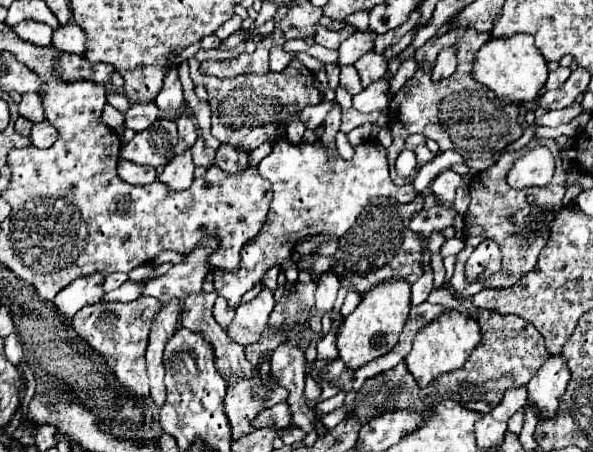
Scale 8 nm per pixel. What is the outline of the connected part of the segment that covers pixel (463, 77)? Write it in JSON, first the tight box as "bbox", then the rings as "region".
{"bbox":[387,29,523,171],"region":[[[451,29],[443,37],[429,39],[423,47],[415,51],[415,59],[419,59],[419,63],[423,63],[425,59],[433,63],[437,59],[437,53],[443,47],[457,45],[457,71],[451,77],[439,83],[433,83],[429,73],[423,73],[421,69],[417,69],[417,73],[391,97],[391,103],[387,109],[387,117],[389,117],[387,125],[393,135],[393,145],[387,149],[389,167],[393,165],[391,171],[395,171],[395,159],[403,151],[405,139],[413,133],[421,133],[427,139],[433,139],[435,143],[439,143],[439,149],[443,151],[453,149],[465,159],[491,157],[497,151],[501,151],[505,145],[517,141],[523,135],[523,129],[517,123],[519,107],[505,101],[501,107],[501,101],[497,99],[497,95],[491,89],[475,83],[471,77],[475,53],[485,41],[489,41],[489,37],[491,37],[489,33],[479,33],[475,29],[467,29],[467,33],[463,33],[463,29]]]}

